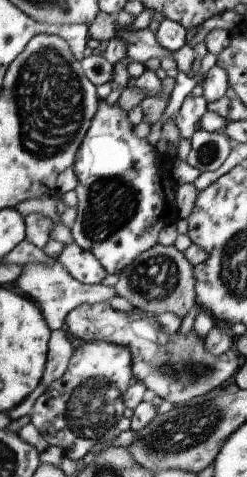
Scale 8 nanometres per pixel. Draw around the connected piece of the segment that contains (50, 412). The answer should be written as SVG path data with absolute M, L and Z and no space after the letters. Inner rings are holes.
M87 341L73 351L63 376L55 379L55 382L50 382L44 394L35 401L30 422L39 430L45 442L62 448L65 457L74 461L79 460L91 452L95 444L109 444L120 434L117 424L123 418L126 408L124 394L130 387L133 377L132 354L127 347L105 341Z

